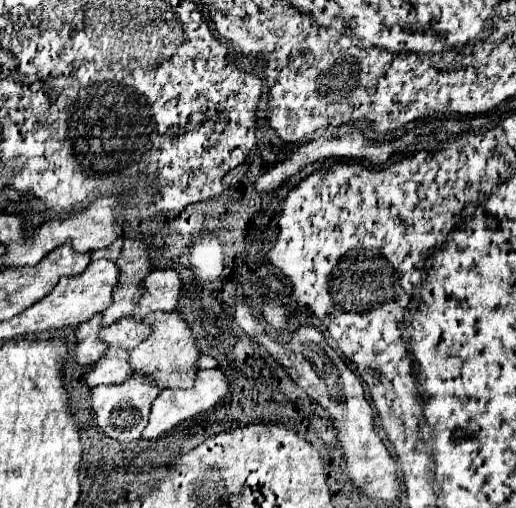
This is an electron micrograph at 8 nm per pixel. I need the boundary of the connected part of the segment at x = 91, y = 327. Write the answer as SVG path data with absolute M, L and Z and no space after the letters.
M94 315L92 319L88 319L88 323L80 323L76 327L78 331L78 365L92 365L96 363L100 357L106 355L108 345L104 345L98 339L98 331L100 327L102 315Z

